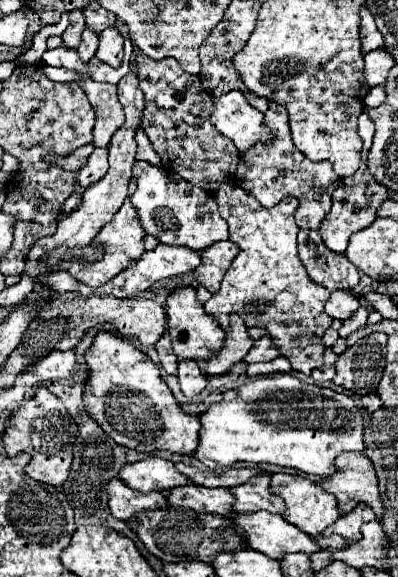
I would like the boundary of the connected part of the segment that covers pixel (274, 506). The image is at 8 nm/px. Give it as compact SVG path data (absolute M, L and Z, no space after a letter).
M260 474L254 476L254 480L248 480L240 486L230 488L234 494L236 502L232 506L234 512L258 512L258 510L268 510L274 514L284 512L284 502L280 496L272 494L270 490L270 474Z

